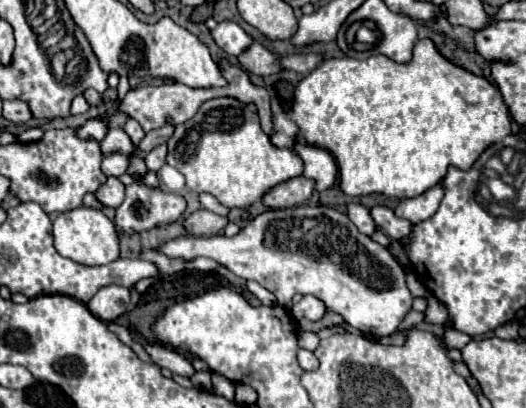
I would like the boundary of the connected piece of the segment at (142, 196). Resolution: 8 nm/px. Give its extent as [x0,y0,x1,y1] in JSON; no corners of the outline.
[116,176,186,234]

